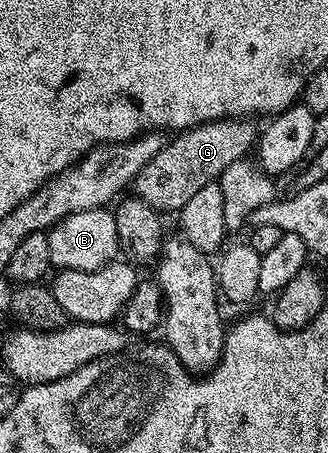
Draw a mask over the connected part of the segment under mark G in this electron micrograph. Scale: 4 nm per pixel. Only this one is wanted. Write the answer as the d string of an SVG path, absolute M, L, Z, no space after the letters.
M224 117L222 121L208 121L194 129L178 132L174 136L177 138L166 140L159 155L139 171L131 186L132 192L157 213L176 214L202 187L214 184L231 163L246 156L256 146L259 129L253 123L240 117Z

